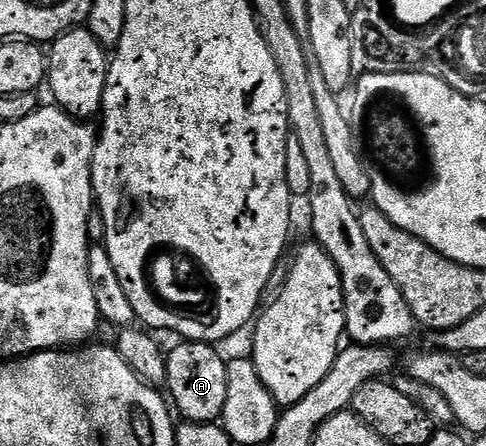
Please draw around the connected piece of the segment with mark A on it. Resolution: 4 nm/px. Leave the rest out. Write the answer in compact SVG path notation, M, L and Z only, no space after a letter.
M183 340L178 344L182 345L171 348L166 355L166 385L173 408L177 412L179 409L186 421L217 422L224 411L224 399L228 399L227 358L221 357L214 350L217 348L205 341Z

